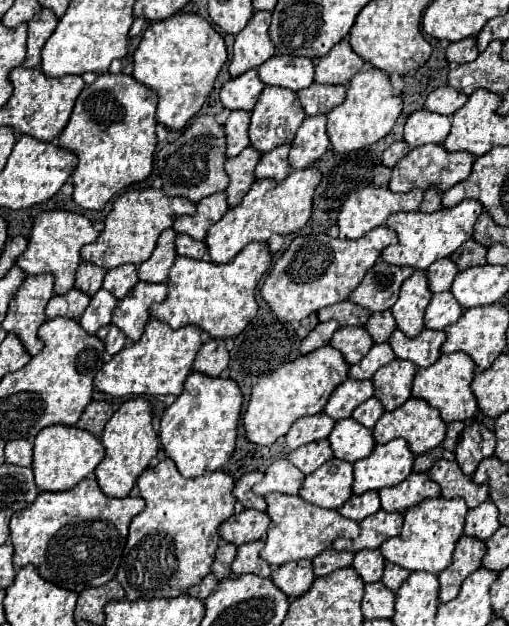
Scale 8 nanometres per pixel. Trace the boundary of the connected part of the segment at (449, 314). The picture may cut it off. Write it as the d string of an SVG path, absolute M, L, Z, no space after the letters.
M451 291L435 293L429 309L425 313L425 327L429 329L445 329L453 321L457 321L463 315L463 307L457 303Z

